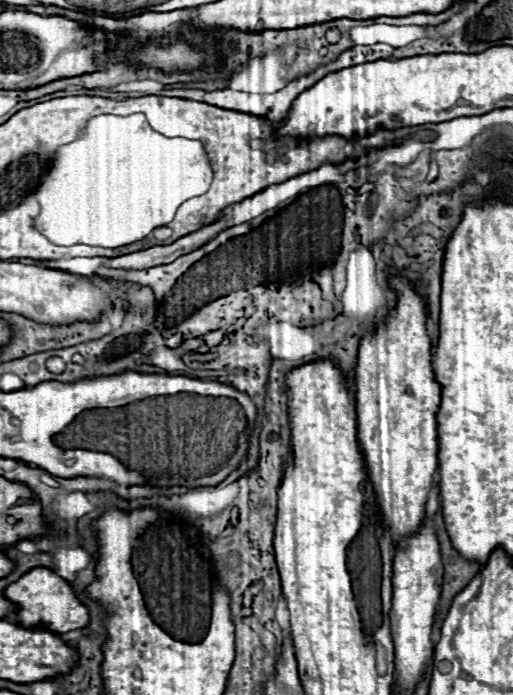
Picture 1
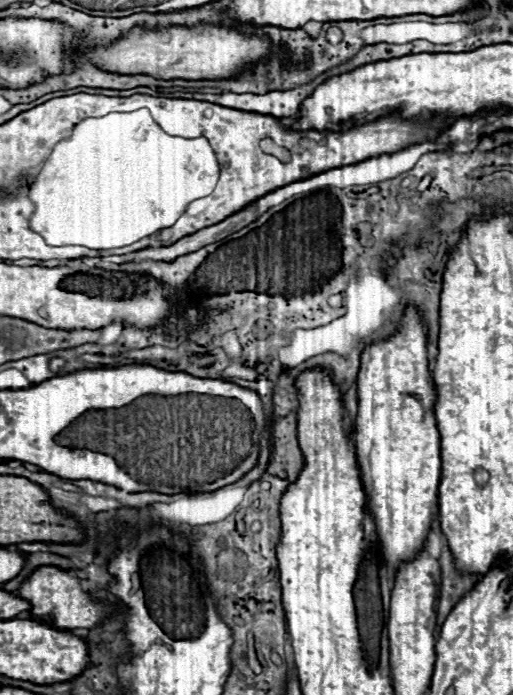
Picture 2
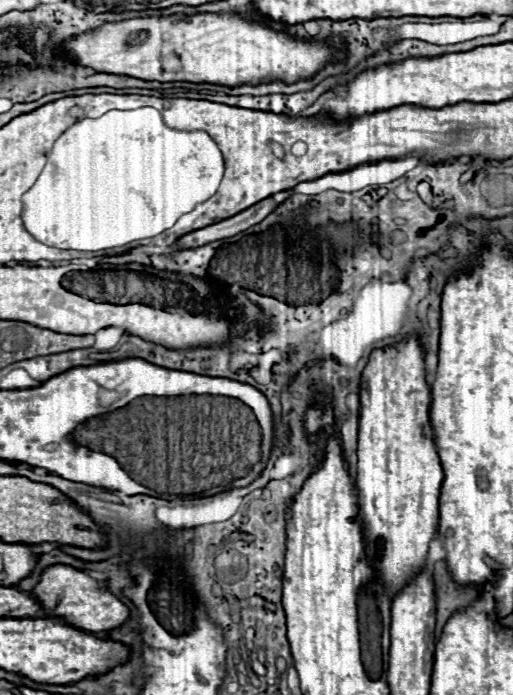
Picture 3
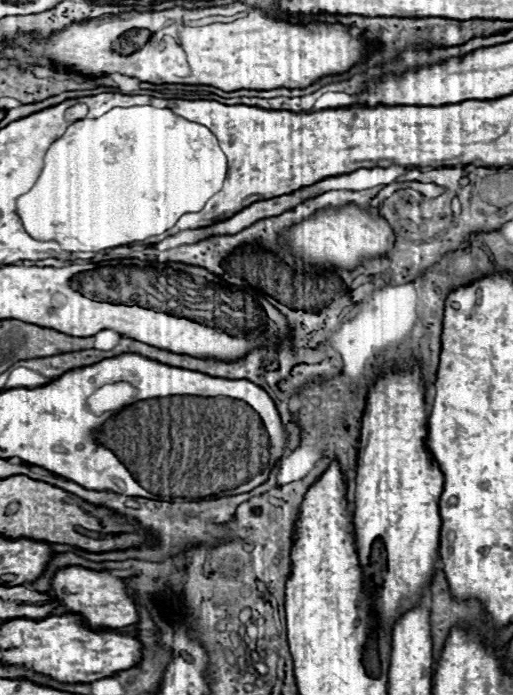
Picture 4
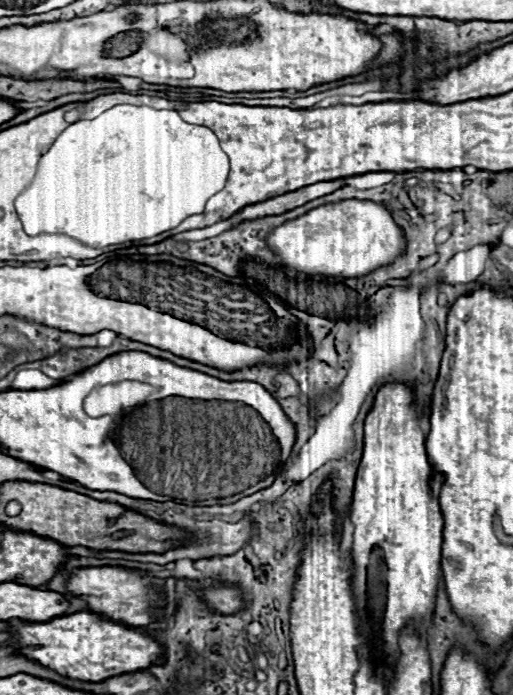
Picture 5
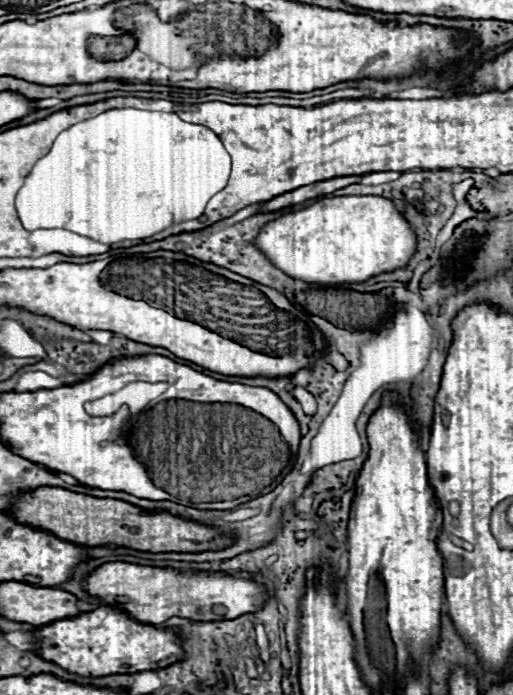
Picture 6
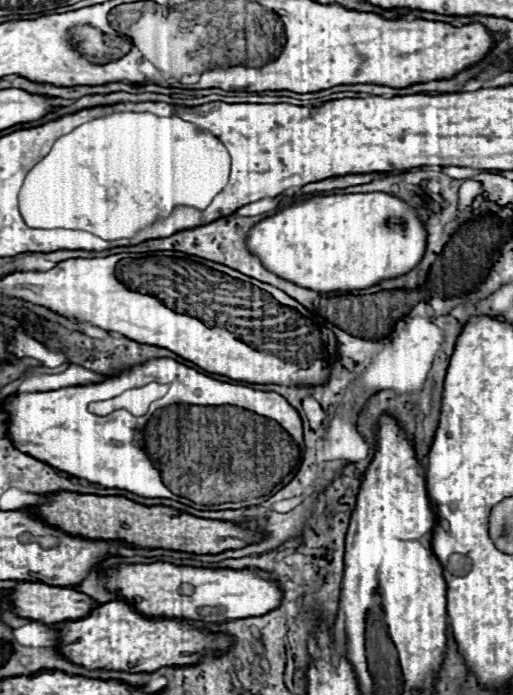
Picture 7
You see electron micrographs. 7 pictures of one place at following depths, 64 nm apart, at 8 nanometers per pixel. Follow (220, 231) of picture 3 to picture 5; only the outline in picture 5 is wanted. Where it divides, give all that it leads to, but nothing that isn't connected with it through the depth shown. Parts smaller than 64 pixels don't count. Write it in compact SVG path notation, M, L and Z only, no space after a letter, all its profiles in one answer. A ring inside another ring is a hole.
M326 180L326 182L316 182L316 184L310 184L310 186L298 188L294 192L286 192L286 194L276 196L276 198L270 198L266 202L250 204L236 218L234 226L240 224L240 222L244 222L244 220L250 220L250 218L262 218L262 216L274 216L274 214L288 212L288 210L292 210L296 206L302 206L302 204L314 200L314 198L326 196L326 194L330 194L336 188L342 188L342 186L344 186L344 180Z

